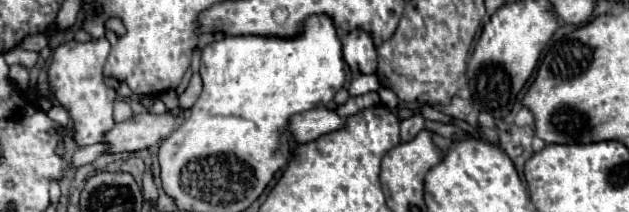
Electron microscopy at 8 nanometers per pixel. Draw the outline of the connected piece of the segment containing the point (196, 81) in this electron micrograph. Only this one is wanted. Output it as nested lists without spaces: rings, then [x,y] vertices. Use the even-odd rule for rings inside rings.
[[[193,73],[193,81],[189,83],[189,87],[187,87],[187,89],[181,93],[181,97],[179,97],[181,107],[183,107],[183,109],[189,109],[189,107],[197,101],[199,93],[201,93],[201,77],[199,77],[199,73]]]

